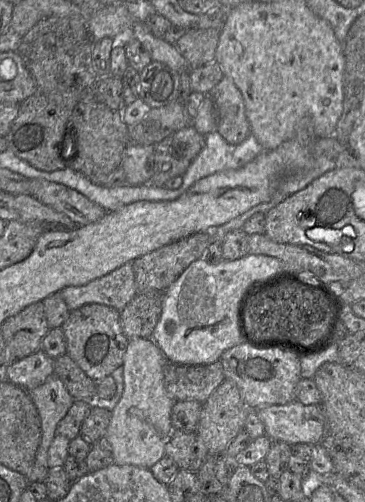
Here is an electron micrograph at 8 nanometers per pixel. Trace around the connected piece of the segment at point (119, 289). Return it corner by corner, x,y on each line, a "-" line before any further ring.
132,263
82,286
64,288
60,295
70,311
87,304
101,304
121,311
137,294

